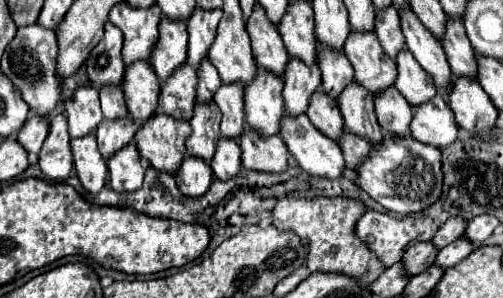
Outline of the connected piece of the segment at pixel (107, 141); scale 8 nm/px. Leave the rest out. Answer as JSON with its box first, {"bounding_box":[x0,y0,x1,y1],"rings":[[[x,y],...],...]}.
{"bounding_box":[96,118,138,160],"rings":[[[130,118],[130,124],[108,124],[106,120],[102,120],[96,132],[96,138],[98,138],[98,150],[104,156],[104,160],[114,156],[124,146],[128,146],[136,130],[138,130],[138,124],[132,118]]]}

